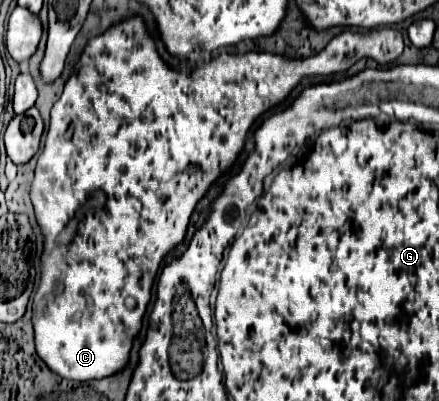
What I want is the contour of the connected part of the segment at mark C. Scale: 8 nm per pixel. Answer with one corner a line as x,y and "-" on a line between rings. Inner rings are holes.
128,16
116,24
112,24
106,32
94,36
88,40
88,44
84,46
80,60
74,66
74,70
66,86
62,96
58,98
58,102
54,104
52,112
50,112
50,130
48,130
48,138
46,138
46,146
44,152
38,158
36,164
36,174
34,174
34,182
30,188
30,200
34,204
34,214
36,214
36,222
42,230
44,236
44,254
42,254
42,274
40,274
40,286
38,292
34,296
34,344
36,344
36,352
38,356
46,362
46,366
56,372
58,376
66,378
66,380
78,380
78,382
86,382
86,380
100,380
100,378
108,378
114,372
120,372
122,368
128,366
130,362
130,352
132,352
132,344
134,338
140,334
142,330
142,318
146,314
146,308
150,304
152,298
152,286
154,286
154,278
158,274
158,268
162,264
162,260
172,254
184,240
186,240
186,230
190,224
190,216
196,208
196,204
206,196
206,192
210,190
212,182
218,180
220,176
224,176
234,162
240,158
246,140
248,140
248,132
252,128
252,124
270,108
278,106
280,102
284,102
290,92
306,78
312,76
334,76
340,72
346,72
352,64
358,62
358,58
370,56
374,58
380,66
392,64
396,62
396,58
400,58
404,50
404,40
402,34
394,28
380,28
380,30
370,30
364,34
358,32
342,32
336,38
332,38
328,42
328,46
308,58
288,58
282,54
272,54
272,52
246,52
246,54
222,54
210,62
202,62
196,70
188,72
188,70
174,70
170,68
162,56
158,54
156,42
152,38
152,34
148,32
148,26
144,22
142,16

